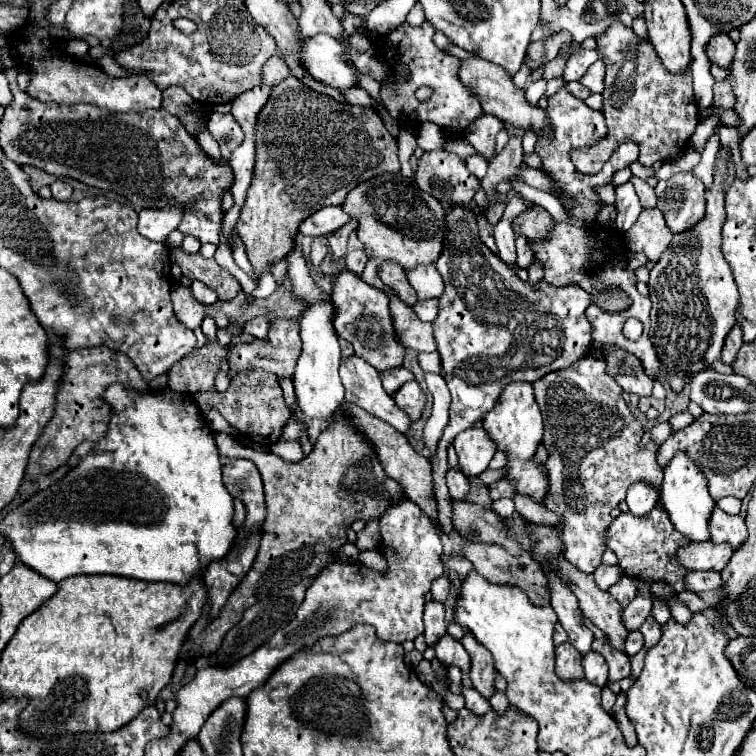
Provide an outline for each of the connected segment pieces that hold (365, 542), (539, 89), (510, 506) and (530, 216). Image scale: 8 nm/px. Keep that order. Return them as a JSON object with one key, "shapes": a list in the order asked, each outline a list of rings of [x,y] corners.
{"shapes":[[[[377,519],[372,520],[372,523],[366,523],[364,531],[358,533],[358,541],[356,541],[356,547],[360,551],[370,551],[370,549],[378,549],[380,547],[379,521]]],[[[534,81],[534,83],[530,83],[526,89],[526,101],[530,105],[538,105],[538,99],[544,95],[544,91],[546,91],[546,81]]],[[[498,499],[498,501],[492,503],[492,509],[494,509],[500,517],[512,517],[512,515],[516,513],[512,499]]],[[[539,205],[520,213],[512,219],[512,229],[518,235],[526,235],[528,241],[542,241],[552,231],[553,219],[546,210],[541,210]]]]}

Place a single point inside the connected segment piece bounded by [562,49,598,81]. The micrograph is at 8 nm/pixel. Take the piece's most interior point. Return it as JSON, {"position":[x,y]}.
{"position":[579,62]}

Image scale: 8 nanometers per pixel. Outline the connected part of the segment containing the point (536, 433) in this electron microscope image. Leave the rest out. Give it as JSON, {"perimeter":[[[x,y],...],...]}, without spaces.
{"perimeter":[[[512,383],[508,391],[500,395],[500,403],[488,415],[482,419],[482,427],[492,437],[492,441],[498,445],[502,453],[506,453],[506,467],[504,467],[504,479],[514,483],[516,495],[526,495],[532,501],[544,505],[546,493],[548,493],[548,471],[542,463],[534,461],[534,453],[538,445],[542,443],[542,415],[538,409],[538,403],[534,399],[534,389],[530,383]]]}

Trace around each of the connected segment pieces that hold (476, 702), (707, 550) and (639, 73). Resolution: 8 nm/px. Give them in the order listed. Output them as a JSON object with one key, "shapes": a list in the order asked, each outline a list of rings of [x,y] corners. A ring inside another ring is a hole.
{"shapes":[[[[462,687],[460,693],[462,693],[464,701],[466,701],[466,709],[468,709],[468,711],[474,711],[476,715],[484,715],[484,713],[490,711],[490,703],[488,703],[476,689],[466,689],[466,687]]],[[[692,541],[686,547],[680,547],[678,561],[690,571],[722,571],[730,561],[734,549],[728,543],[714,541]]],[[[612,23],[608,31],[600,33],[596,37],[596,51],[606,65],[602,115],[608,125],[608,137],[590,149],[570,151],[576,169],[582,173],[598,173],[614,147],[624,141],[634,141],[640,147],[640,163],[646,167],[654,161],[668,161],[682,155],[700,121],[692,93],[692,75],[664,71],[652,43],[640,39],[632,27],[624,23]]]]}

